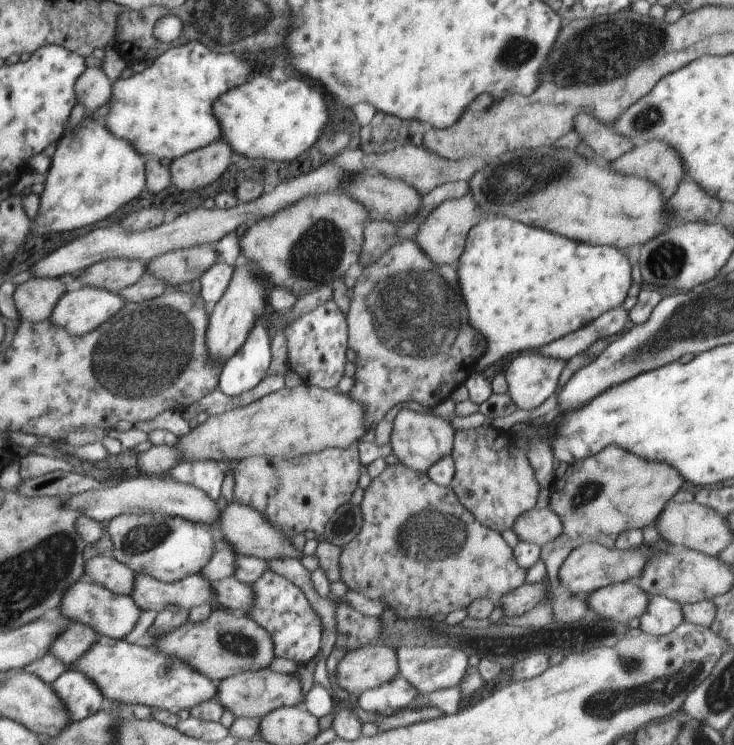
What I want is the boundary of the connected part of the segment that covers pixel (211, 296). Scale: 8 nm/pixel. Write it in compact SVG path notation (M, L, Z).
M219 259L200 276L200 297L206 302L218 302L230 284L234 267Z

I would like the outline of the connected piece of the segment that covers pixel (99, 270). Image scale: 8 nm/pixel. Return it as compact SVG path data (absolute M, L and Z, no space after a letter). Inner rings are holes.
M121 258L103 260L92 264L77 274L85 286L108 290L114 294L138 282L146 273L146 263L141 260L122 260Z

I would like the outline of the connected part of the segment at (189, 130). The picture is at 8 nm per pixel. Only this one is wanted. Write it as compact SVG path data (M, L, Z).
M198 41L188 42L166 50L161 56L154 59L152 65L140 73L126 79L118 79L112 84L110 108L103 121L106 130L116 138L122 138L134 146L134 150L143 156L156 157L159 160L174 160L187 152L208 146L214 140L222 137L222 128L218 118L212 112L214 102L223 96L224 92L244 84L251 78L252 66L250 62L242 60L242 53L222 54L206 48Z

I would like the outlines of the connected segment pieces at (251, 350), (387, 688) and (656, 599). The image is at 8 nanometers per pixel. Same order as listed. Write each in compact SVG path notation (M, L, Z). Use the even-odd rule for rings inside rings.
M267 316L254 322L244 346L222 366L218 389L226 396L238 396L254 388L266 376L271 362L271 334Z
M398 674L389 683L360 693L358 704L366 712L380 714L381 719L383 719L397 713L400 708L408 706L418 694L418 690L402 675Z
M650 595L648 610L640 616L638 628L644 634L662 636L670 634L676 626L684 622L682 605L674 600L668 600L662 595Z

